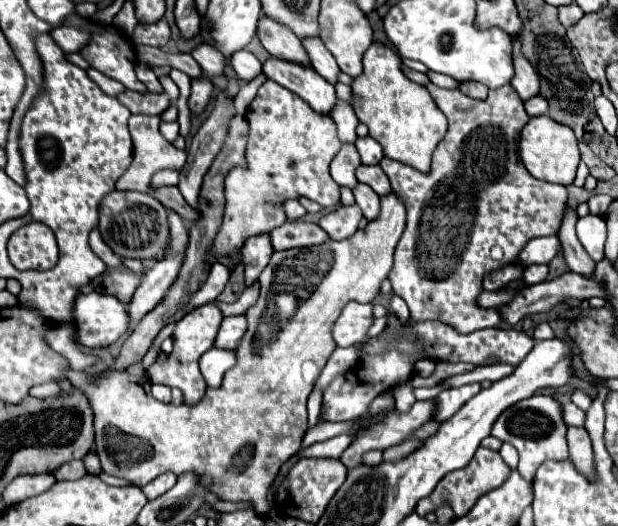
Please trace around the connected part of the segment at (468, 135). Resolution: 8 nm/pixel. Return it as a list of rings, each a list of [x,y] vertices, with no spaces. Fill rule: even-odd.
[[[433,83],[425,85],[435,105],[449,121],[447,135],[433,153],[429,173],[419,173],[409,165],[393,159],[383,159],[379,165],[387,173],[393,191],[407,205],[407,227],[395,249],[395,263],[389,271],[393,293],[397,293],[411,311],[411,321],[443,321],[453,329],[483,329],[487,323],[501,325],[501,315],[495,309],[477,307],[475,299],[481,293],[481,279],[503,265],[517,259],[519,251],[535,237],[557,235],[563,207],[567,205],[567,189],[531,177],[519,157],[519,133],[529,121],[521,97],[511,85],[489,91],[485,101],[473,101],[459,89],[441,89]],[[493,247],[501,249],[501,259],[491,255]]]

